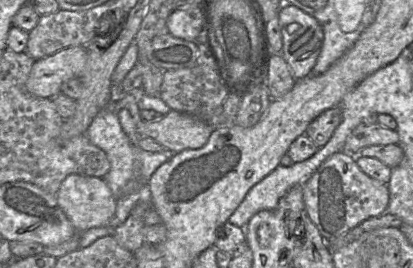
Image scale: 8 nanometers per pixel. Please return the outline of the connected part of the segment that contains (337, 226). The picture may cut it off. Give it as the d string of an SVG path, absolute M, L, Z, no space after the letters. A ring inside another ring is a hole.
M346 151L329 156L302 185L306 212L326 241L343 235L363 221L380 216L387 210L387 184L365 174L357 165L355 156Z

